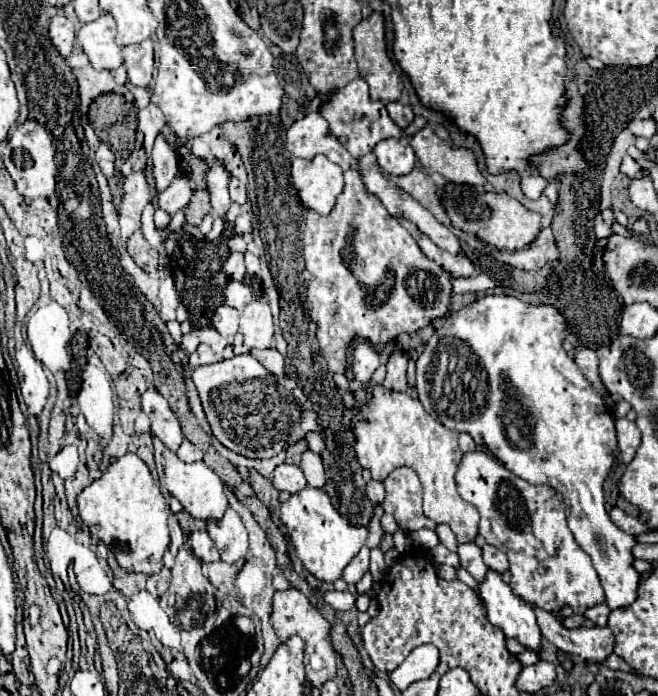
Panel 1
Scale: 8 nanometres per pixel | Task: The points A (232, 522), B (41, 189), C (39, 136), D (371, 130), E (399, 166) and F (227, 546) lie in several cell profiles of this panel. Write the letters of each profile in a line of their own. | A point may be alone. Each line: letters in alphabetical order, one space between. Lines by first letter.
A F
B C
D
E

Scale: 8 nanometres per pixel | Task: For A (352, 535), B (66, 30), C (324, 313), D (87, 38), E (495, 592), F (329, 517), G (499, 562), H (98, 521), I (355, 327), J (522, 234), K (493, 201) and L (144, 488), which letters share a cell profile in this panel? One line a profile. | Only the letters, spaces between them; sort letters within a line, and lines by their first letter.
A F
B
C I
D
E
G
H L
J K

